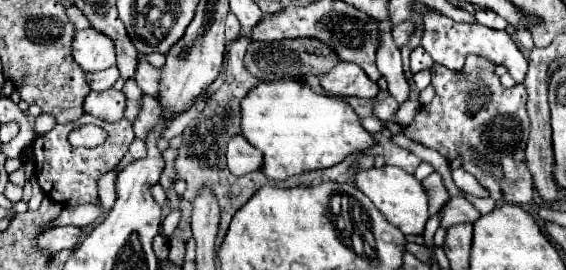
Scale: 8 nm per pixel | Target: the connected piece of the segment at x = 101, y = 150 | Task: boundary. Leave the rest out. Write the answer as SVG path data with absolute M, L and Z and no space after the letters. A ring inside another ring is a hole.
M82 115L74 123L64 123L64 125L58 123L52 131L36 137L36 141L32 143L38 183L40 183L42 191L46 193L46 197L54 199L62 207L78 207L84 203L94 203L98 197L98 193L96 193L98 179L120 163L120 159L128 153L128 147L132 141L134 141L134 131L132 131L132 123L128 119L120 119L118 123L110 125L110 123L96 119L92 115ZM86 123L94 123L102 129L106 129L108 137L106 137L104 145L98 145L94 149L76 149L68 143L68 139L66 139L68 133L80 125L86 125Z

